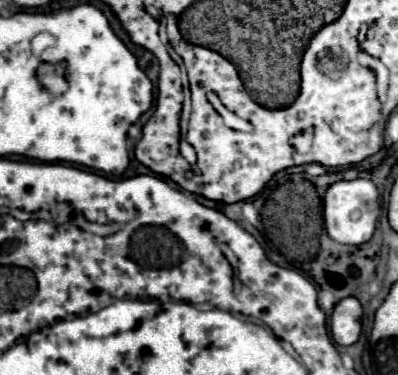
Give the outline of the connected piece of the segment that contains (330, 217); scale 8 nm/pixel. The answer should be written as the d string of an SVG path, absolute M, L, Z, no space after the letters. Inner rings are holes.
M342 180L332 184L326 190L324 196L324 224L326 224L326 232L332 240L340 242L340 244L364 244L372 238L374 228L376 228L376 218L380 212L380 204L378 204L378 190L374 186L372 180Z

